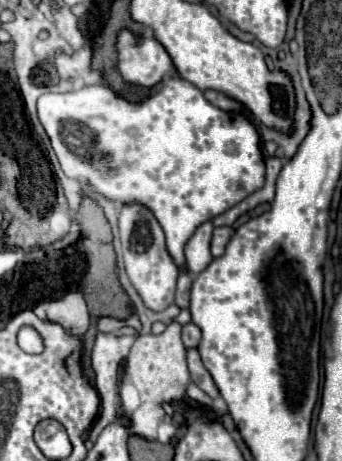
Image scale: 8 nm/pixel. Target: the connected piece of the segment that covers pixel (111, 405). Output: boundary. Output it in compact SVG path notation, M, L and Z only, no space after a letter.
M97 332L95 348L93 348L93 370L95 370L95 388L101 398L99 414L89 430L89 440L95 442L105 426L115 420L115 412L119 408L119 380L117 370L121 360L127 358L137 336L121 336Z

